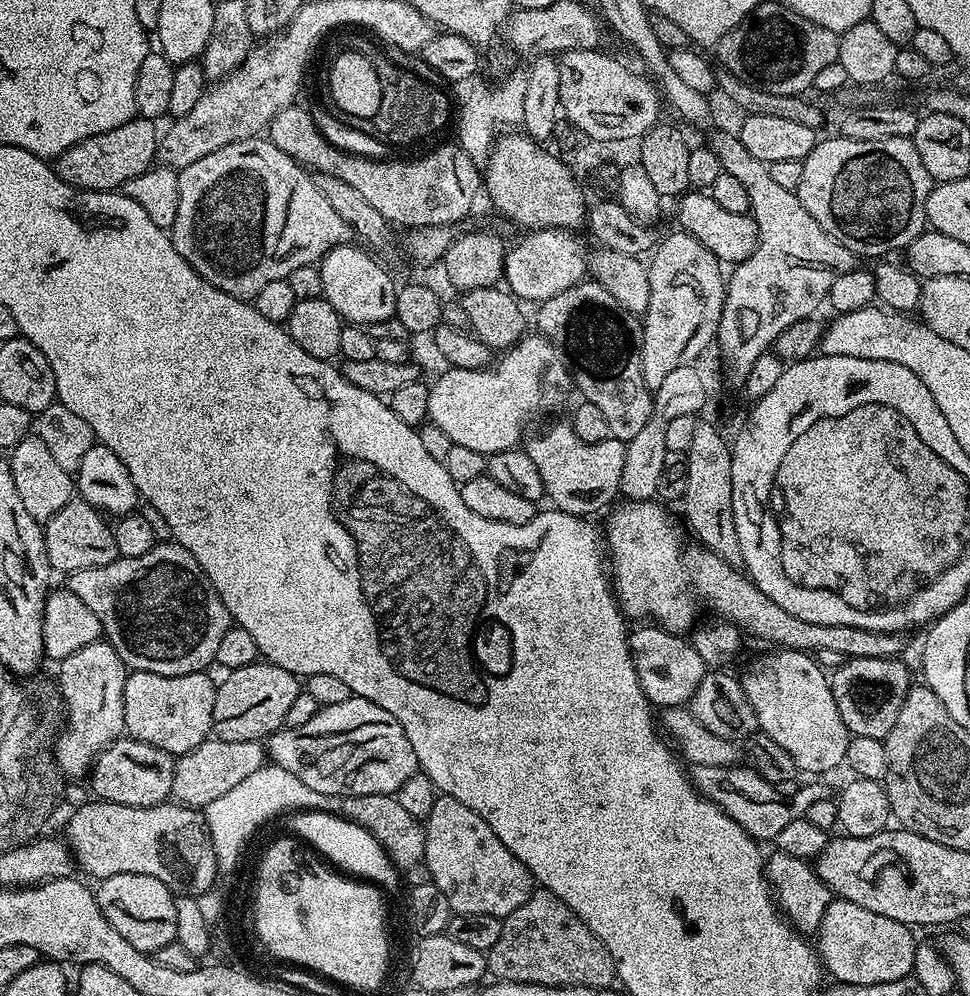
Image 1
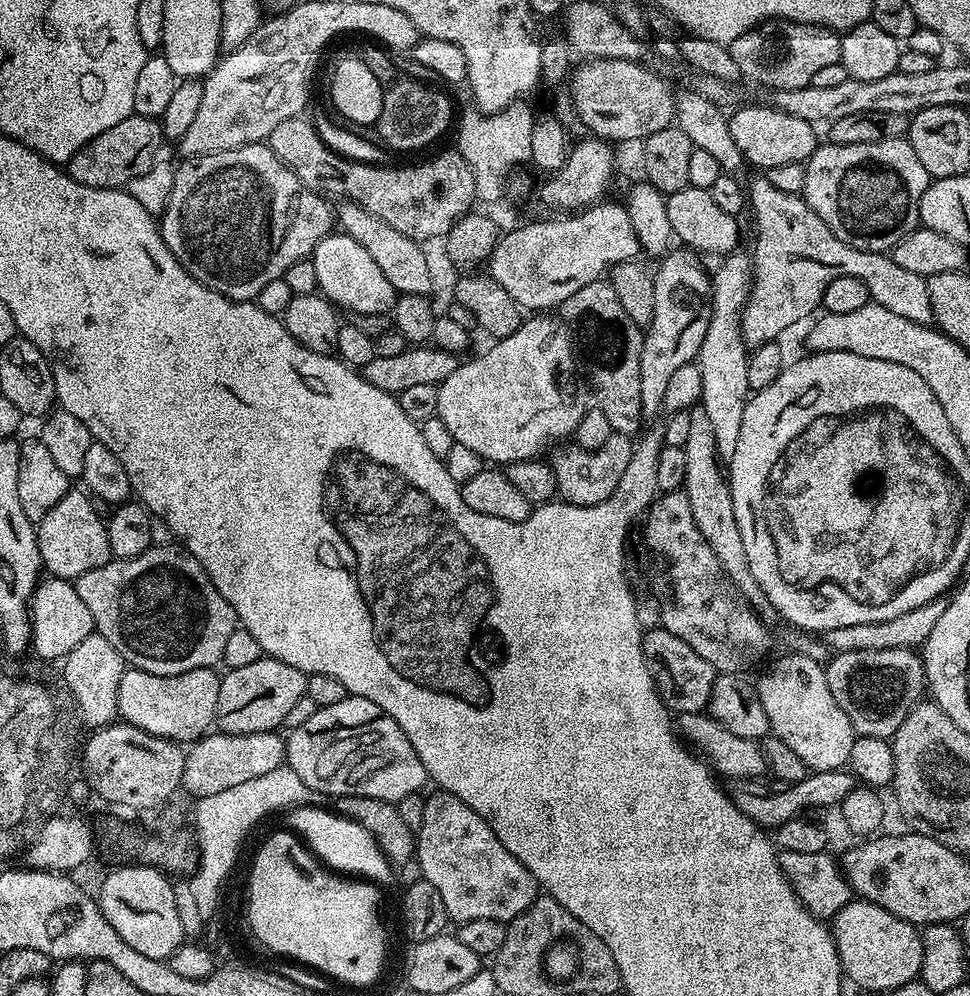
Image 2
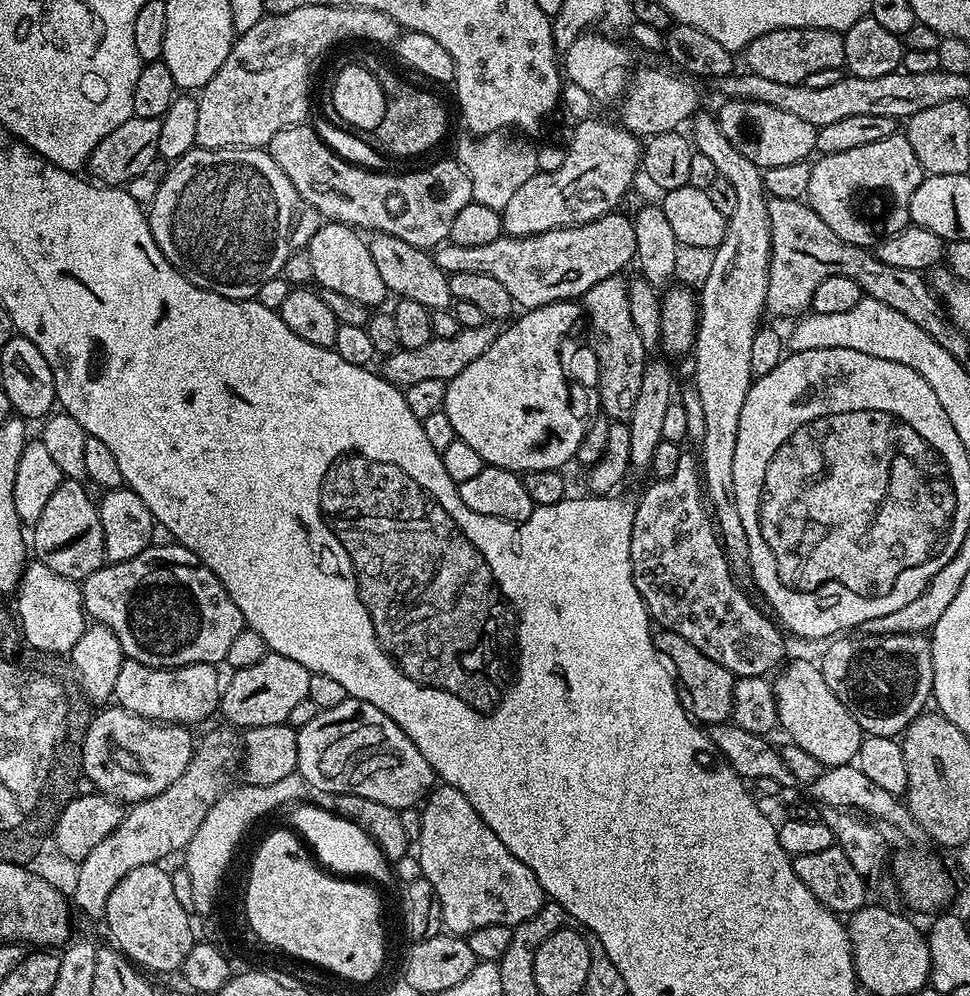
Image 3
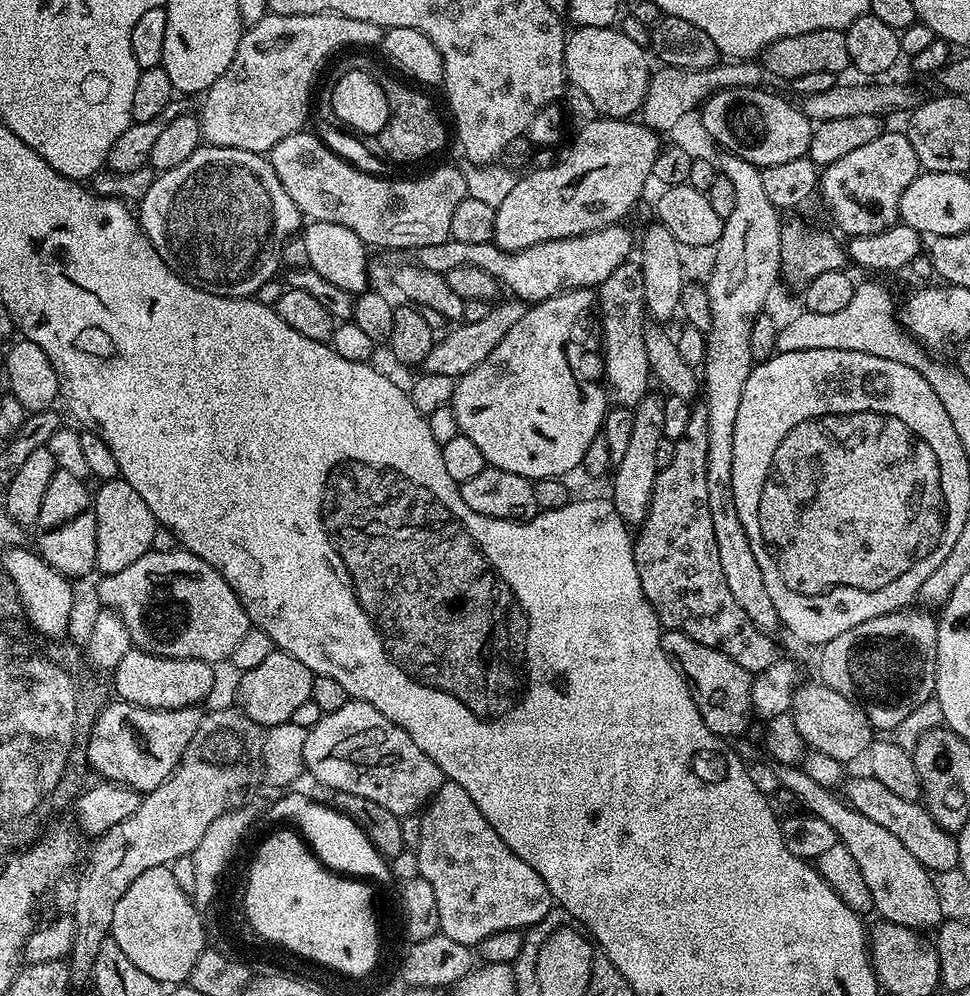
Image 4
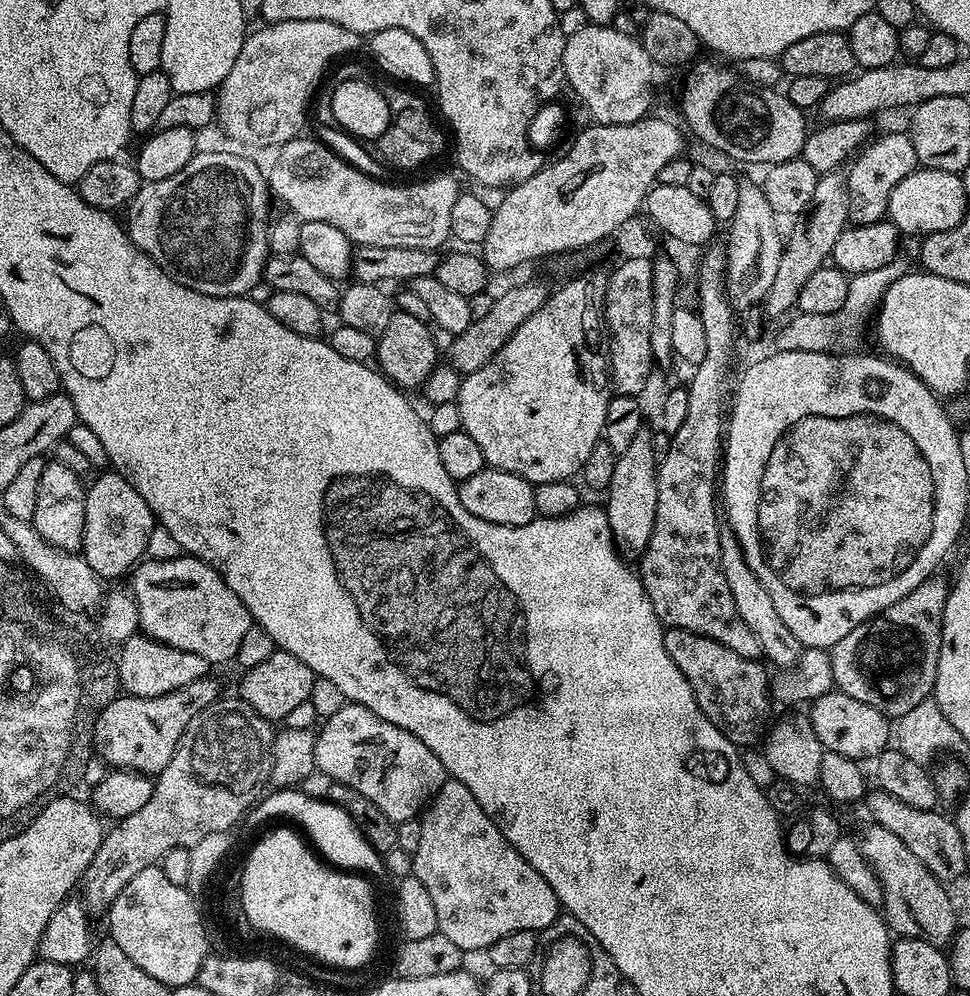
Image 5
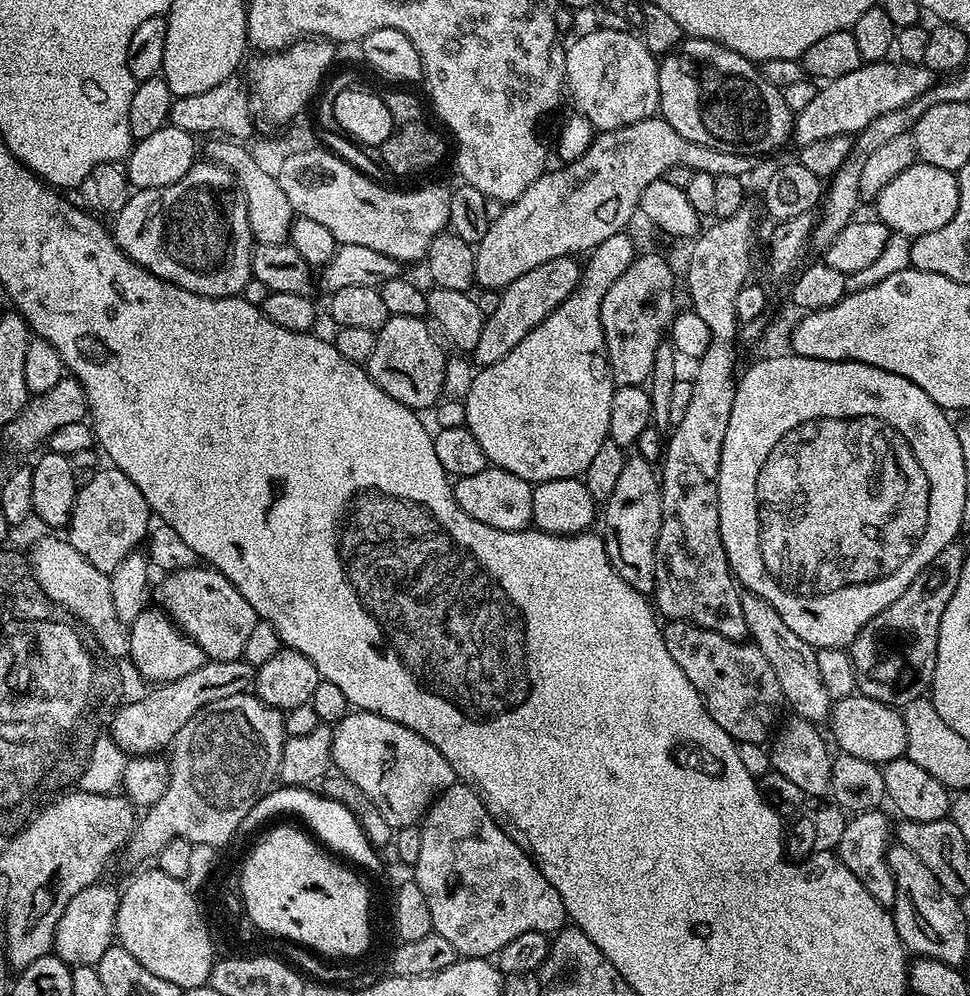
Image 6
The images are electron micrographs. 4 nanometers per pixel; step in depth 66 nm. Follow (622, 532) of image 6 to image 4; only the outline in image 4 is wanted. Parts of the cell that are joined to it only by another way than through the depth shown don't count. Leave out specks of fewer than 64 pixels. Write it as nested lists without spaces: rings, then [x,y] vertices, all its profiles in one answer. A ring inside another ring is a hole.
[[[655,394],[645,396],[644,401],[636,405],[630,446],[626,446],[626,454],[622,454],[622,458],[615,461],[614,471],[610,476],[610,481],[612,480],[611,502],[616,507],[618,515],[629,526],[639,526],[648,513],[648,503],[652,497],[658,471],[657,445],[664,436],[662,430],[663,409],[663,399],[659,395],[656,397]]]

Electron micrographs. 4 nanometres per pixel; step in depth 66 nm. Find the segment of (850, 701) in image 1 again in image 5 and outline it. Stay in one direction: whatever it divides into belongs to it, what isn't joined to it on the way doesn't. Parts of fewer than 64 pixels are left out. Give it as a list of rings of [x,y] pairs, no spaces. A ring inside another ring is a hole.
[[[940,574],[927,576],[917,588],[906,594],[906,598],[894,602],[894,606],[878,613],[871,620],[863,620],[858,626],[854,626],[854,630],[850,630],[850,634],[846,634],[842,642],[830,649],[835,687],[850,694],[850,698],[858,698],[858,702],[866,702],[866,706],[874,706],[874,710],[889,718],[899,718],[931,697],[936,686],[938,658],[942,650],[944,607],[949,591],[949,581],[944,581]]]

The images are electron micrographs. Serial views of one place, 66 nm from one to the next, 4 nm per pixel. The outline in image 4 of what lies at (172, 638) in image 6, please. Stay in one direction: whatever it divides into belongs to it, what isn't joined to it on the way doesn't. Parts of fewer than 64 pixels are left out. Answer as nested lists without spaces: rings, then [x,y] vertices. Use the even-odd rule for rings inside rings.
[[[133,646],[129,652],[122,654],[122,662],[111,673],[112,684],[116,687],[116,692],[121,701],[125,704],[137,704],[143,708],[161,708],[170,710],[171,708],[191,708],[203,705],[203,700],[212,692],[212,683],[216,676],[213,665],[195,660],[194,658],[166,658],[165,656],[155,656],[149,652],[144,652]]]

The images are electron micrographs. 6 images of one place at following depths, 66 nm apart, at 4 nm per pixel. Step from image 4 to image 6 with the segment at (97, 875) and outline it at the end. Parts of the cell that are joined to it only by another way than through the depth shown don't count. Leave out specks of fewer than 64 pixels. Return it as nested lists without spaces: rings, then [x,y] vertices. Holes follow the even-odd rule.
[[[251,691],[239,692],[230,698],[218,698],[218,702],[210,702],[202,710],[198,710],[198,714],[194,714],[194,718],[190,718],[186,722],[186,726],[182,726],[182,730],[178,730],[175,740],[170,745],[170,767],[172,773],[170,774],[170,782],[166,786],[166,794],[162,794],[162,798],[158,798],[158,802],[154,802],[154,806],[150,806],[139,817],[136,829],[132,832],[132,837],[128,839],[126,845],[126,856],[132,860],[148,860],[160,855],[162,846],[166,846],[166,842],[170,842],[174,838],[182,838],[189,840],[194,844],[208,844],[210,847],[219,849],[220,844],[233,843],[238,826],[242,823],[242,818],[250,813],[254,804],[258,802],[266,792],[269,791],[277,783],[280,775],[280,763],[282,762],[282,750],[284,749],[284,741],[286,737],[284,734],[284,713],[266,706],[266,702],[262,702]]]

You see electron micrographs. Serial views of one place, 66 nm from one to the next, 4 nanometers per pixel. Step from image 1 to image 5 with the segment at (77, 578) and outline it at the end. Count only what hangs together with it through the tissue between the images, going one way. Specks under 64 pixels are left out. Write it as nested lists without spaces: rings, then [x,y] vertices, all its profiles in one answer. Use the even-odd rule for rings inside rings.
[[[181,554],[178,558],[169,560],[145,559],[136,565],[130,573],[130,591],[134,602],[138,606],[138,618],[140,619],[139,631],[152,640],[162,642],[171,648],[186,650],[190,654],[199,654],[206,658],[209,665],[224,664],[235,661],[238,654],[238,646],[246,630],[254,623],[252,615],[242,606],[242,598],[226,586],[226,582],[206,562],[202,562],[197,556]]]

